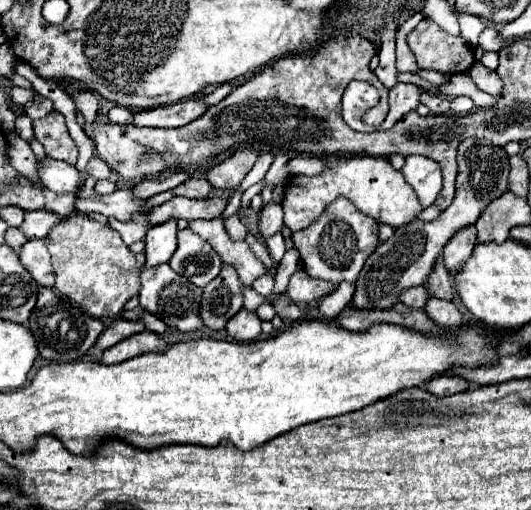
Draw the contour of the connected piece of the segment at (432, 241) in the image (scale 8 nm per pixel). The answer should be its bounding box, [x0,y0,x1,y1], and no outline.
[352,138,510,310]

